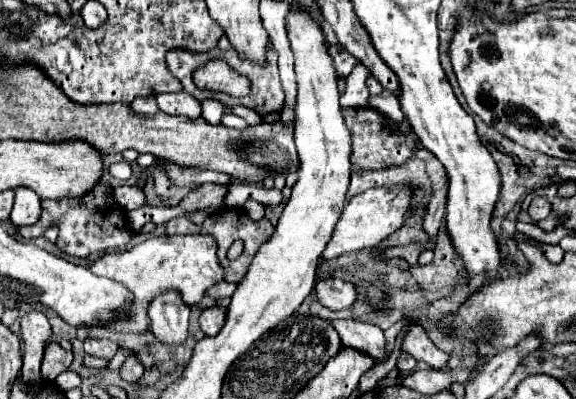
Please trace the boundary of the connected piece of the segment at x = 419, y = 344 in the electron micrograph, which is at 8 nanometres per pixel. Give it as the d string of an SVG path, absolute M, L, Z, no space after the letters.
M417 324L407 328L405 340L403 340L403 350L409 352L413 358L427 362L433 370L441 370L449 360L449 356L445 352L437 350L431 344L431 340L425 334L425 330L421 326L417 326Z

